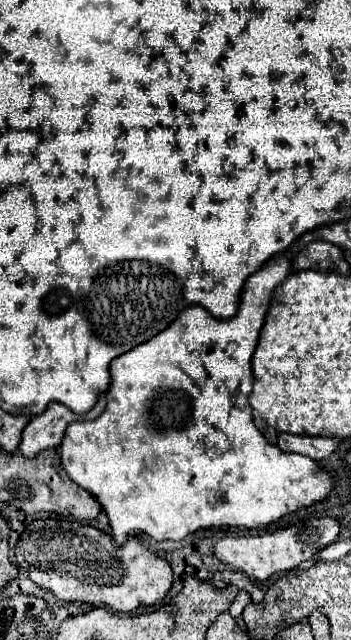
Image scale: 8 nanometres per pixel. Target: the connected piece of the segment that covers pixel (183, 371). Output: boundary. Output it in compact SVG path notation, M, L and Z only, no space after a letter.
M277 256L271 262L267 262L261 270L257 270L253 276L249 276L249 280L245 284L251 284L251 294L241 294L241 308L237 310L237 316L231 316L229 320L217 320L213 316L209 316L209 312L205 312L205 308L201 306L189 306L181 312L181 316L177 316L177 320L165 328L165 332L159 332L157 336L153 336L151 340L147 340L145 344L139 344L137 348L121 354L119 358L113 360L111 364L111 388L107 392L107 408L105 412L91 422L73 422L67 428L67 434L63 438L61 444L61 466L67 472L67 476L81 488L85 488L89 494L93 494L103 510L109 516L109 524L113 528L113 538L115 542L121 546L129 534L133 532L145 532L151 538L163 542L163 540L183 540L185 536L197 532L197 530L205 530L205 528L219 528L219 526L239 526L239 528L263 528L279 518L283 518L285 514L309 508L321 500L327 500L331 490L335 488L335 472L319 466L319 462L301 456L301 454L287 454L281 452L277 446L273 446L253 424L253 416L251 416L251 406L249 406L249 394L251 394L251 386L253 386L253 372L251 372L251 356L255 352L257 346L257 338L263 326L263 318L271 300L271 292L273 288L277 288L291 272L291 262L287 256Z

